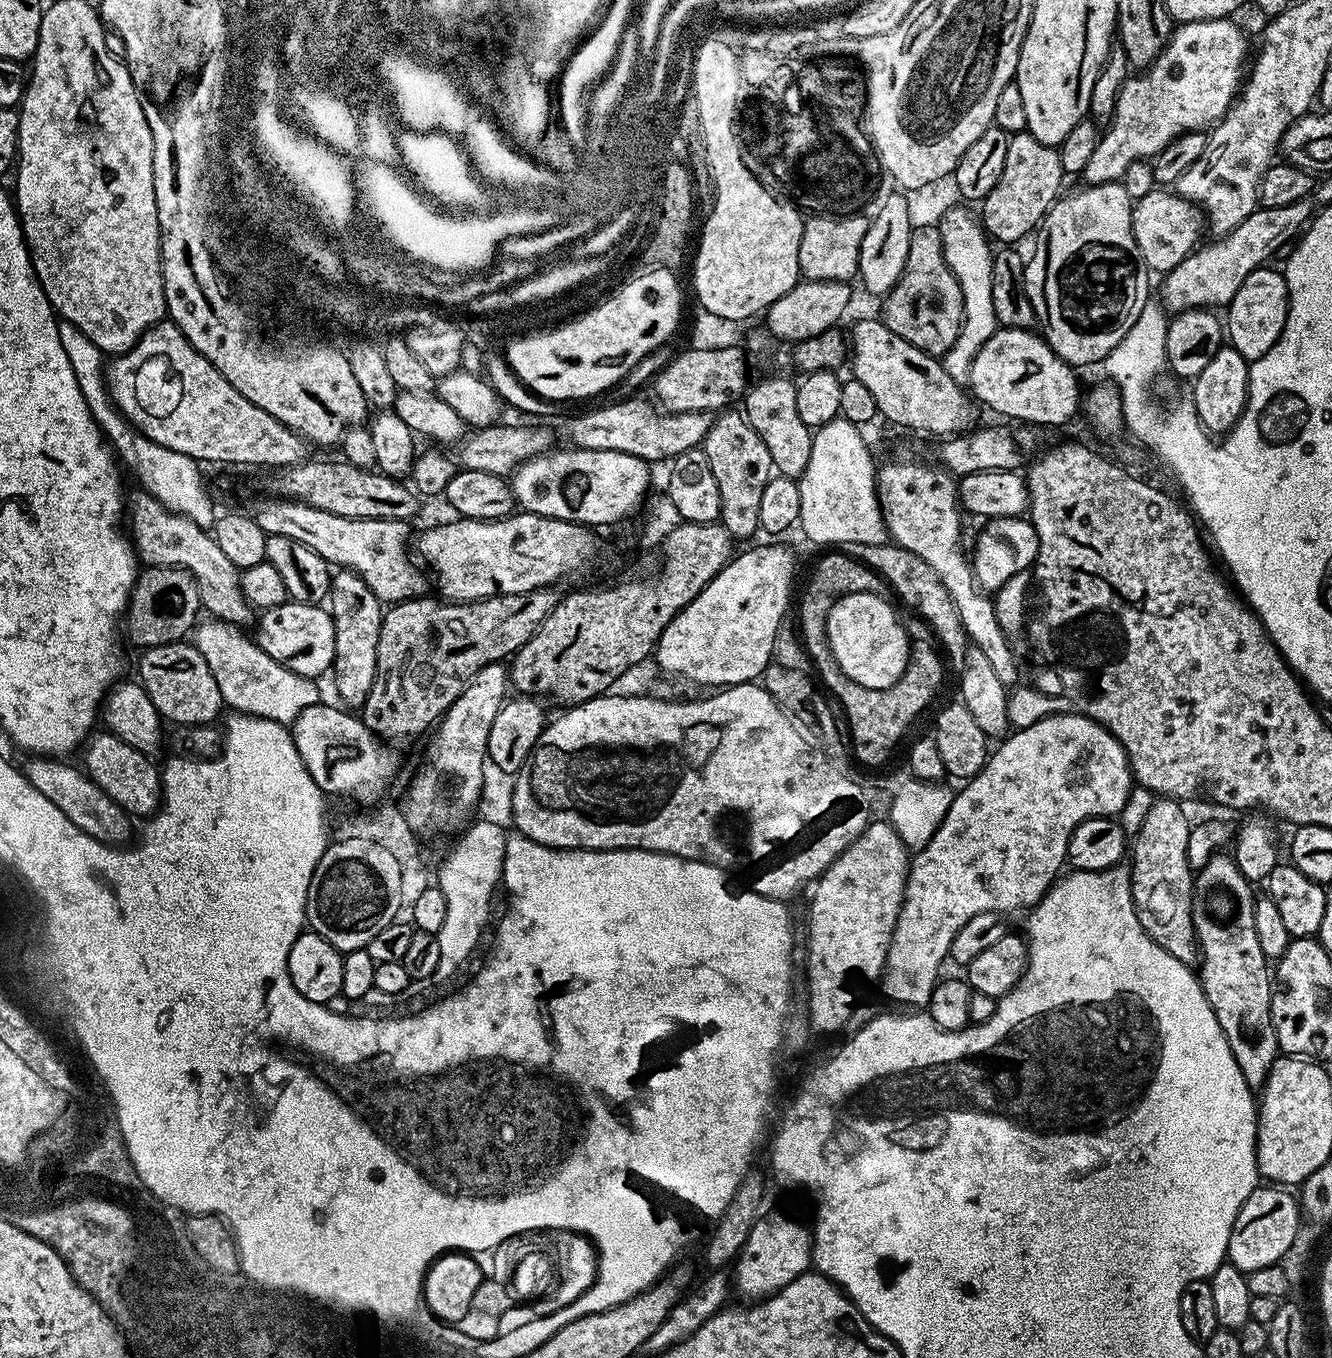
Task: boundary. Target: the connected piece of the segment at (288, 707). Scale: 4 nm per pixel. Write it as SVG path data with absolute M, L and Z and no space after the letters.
M208 618L202 624L195 629L194 643L202 658L206 658L206 666L210 666L210 674L214 674L214 682L218 682L218 690L229 709L291 726L306 706L314 706L321 699L315 679L294 674L294 670L274 662L255 639L247 640L239 627L225 624L219 618Z

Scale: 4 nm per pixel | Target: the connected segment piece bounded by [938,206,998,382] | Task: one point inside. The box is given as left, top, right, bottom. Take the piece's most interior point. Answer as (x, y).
(965, 244)

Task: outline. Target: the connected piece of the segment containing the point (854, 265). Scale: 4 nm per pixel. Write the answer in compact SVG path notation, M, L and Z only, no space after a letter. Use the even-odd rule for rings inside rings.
M812 214L805 219L802 242L798 246L798 266L804 280L851 281L860 271L860 247L866 238L869 217L864 214Z

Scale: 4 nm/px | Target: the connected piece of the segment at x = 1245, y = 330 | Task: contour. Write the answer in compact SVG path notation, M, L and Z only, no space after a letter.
M1261 266L1246 276L1234 298L1226 306L1226 336L1229 345L1250 364L1266 354L1281 336L1288 317L1288 283L1283 271Z

